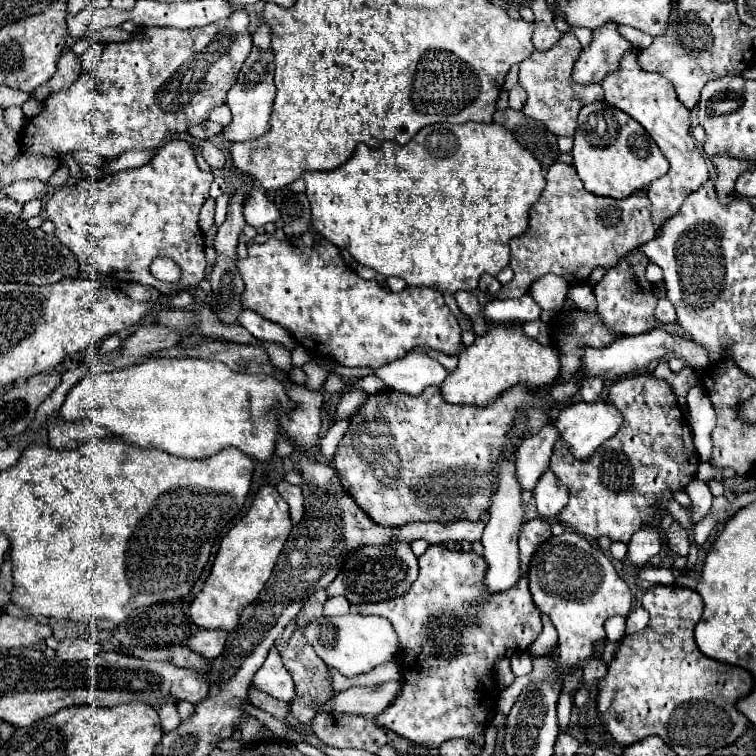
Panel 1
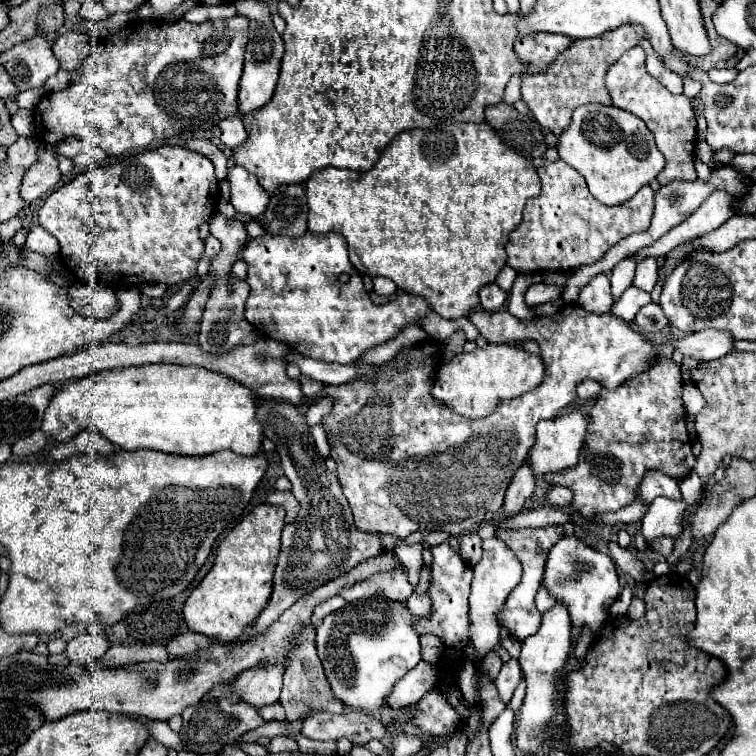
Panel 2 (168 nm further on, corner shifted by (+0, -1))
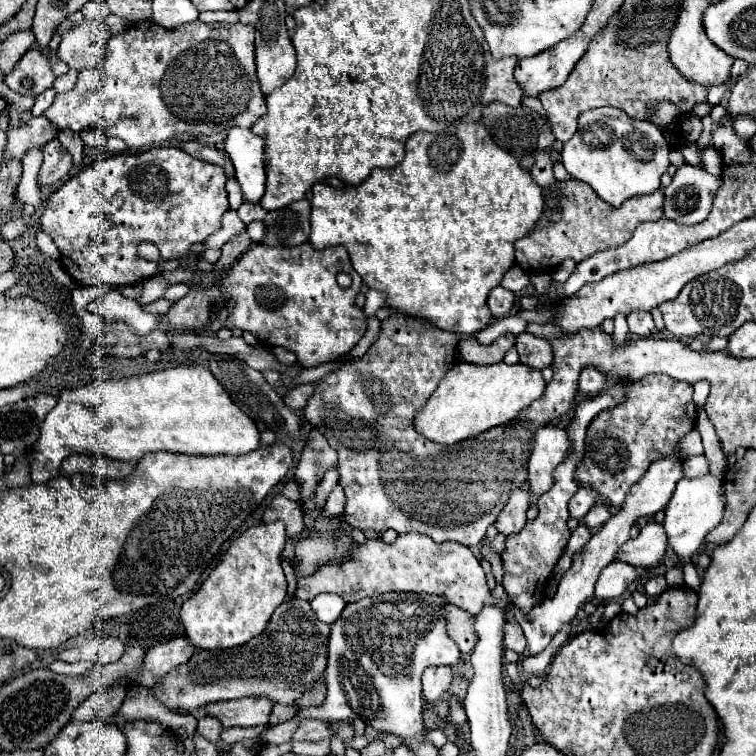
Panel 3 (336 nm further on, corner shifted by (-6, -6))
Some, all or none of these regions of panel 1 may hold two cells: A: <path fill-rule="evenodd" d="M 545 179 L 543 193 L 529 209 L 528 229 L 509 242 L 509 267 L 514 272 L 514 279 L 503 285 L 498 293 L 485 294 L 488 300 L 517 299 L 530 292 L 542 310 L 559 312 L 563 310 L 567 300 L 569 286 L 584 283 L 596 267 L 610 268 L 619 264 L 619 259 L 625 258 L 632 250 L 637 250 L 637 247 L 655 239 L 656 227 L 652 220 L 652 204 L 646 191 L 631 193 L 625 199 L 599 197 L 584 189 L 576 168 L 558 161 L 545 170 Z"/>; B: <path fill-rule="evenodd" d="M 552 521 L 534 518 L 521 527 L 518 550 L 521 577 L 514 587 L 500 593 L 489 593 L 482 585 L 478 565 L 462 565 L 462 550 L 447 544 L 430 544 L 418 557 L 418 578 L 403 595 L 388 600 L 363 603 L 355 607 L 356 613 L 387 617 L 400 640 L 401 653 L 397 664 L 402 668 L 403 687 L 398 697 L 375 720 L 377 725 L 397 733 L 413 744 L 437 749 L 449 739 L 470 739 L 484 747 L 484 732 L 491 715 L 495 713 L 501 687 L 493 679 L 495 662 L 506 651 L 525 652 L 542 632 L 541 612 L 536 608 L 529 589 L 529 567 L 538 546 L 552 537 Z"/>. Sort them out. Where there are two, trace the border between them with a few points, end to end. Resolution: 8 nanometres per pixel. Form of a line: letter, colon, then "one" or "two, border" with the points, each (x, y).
A: two, border (569, 285), (560, 276), (549, 273), (540, 276), (528, 288), (529, 291)
B: one

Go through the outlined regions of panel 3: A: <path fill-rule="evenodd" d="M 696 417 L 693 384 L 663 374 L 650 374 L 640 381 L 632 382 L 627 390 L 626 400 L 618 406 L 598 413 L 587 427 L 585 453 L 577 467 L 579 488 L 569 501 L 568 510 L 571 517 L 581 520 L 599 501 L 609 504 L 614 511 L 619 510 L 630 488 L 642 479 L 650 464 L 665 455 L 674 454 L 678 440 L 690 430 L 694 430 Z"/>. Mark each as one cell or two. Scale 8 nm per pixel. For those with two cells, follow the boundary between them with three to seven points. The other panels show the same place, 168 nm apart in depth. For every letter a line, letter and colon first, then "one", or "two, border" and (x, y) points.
A: two, border (579, 486), (591, 486), (598, 492), (600, 500)

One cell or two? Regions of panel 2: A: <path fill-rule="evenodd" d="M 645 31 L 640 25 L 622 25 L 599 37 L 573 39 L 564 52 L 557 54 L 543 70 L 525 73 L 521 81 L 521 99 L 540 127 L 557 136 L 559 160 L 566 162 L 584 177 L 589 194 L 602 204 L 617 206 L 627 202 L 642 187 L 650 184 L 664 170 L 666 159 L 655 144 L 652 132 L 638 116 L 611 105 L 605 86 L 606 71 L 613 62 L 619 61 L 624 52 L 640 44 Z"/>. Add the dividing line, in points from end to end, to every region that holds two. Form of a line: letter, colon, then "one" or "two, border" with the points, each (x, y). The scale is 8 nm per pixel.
A: two, border (610, 105), (591, 102), (578, 106), (572, 113), (567, 128), (557, 137)

